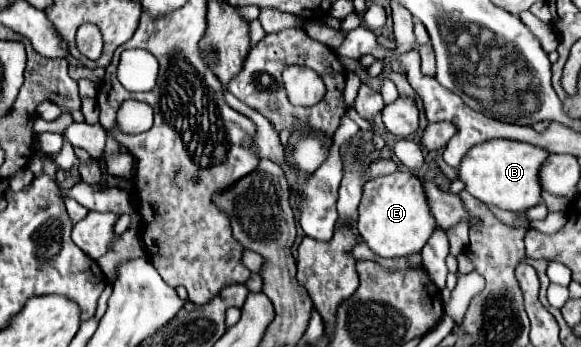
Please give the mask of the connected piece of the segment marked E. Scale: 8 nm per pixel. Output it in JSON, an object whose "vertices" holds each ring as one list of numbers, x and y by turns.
{"vertices":[[398,170,394,174,368,180,362,188,362,202,358,212,358,234,370,246,370,250,382,258,410,256,420,252,432,232,438,228,420,178,408,170]]}

